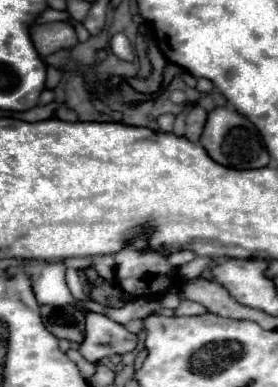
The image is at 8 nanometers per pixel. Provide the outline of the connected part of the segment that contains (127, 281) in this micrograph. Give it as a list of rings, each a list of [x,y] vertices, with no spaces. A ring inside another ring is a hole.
[[[135,239],[121,253],[115,253],[117,281],[127,293],[133,293],[133,295],[163,295],[167,287],[173,283],[177,269],[169,265],[169,261],[165,261],[163,253],[145,251],[145,249],[147,249],[147,241]]]

